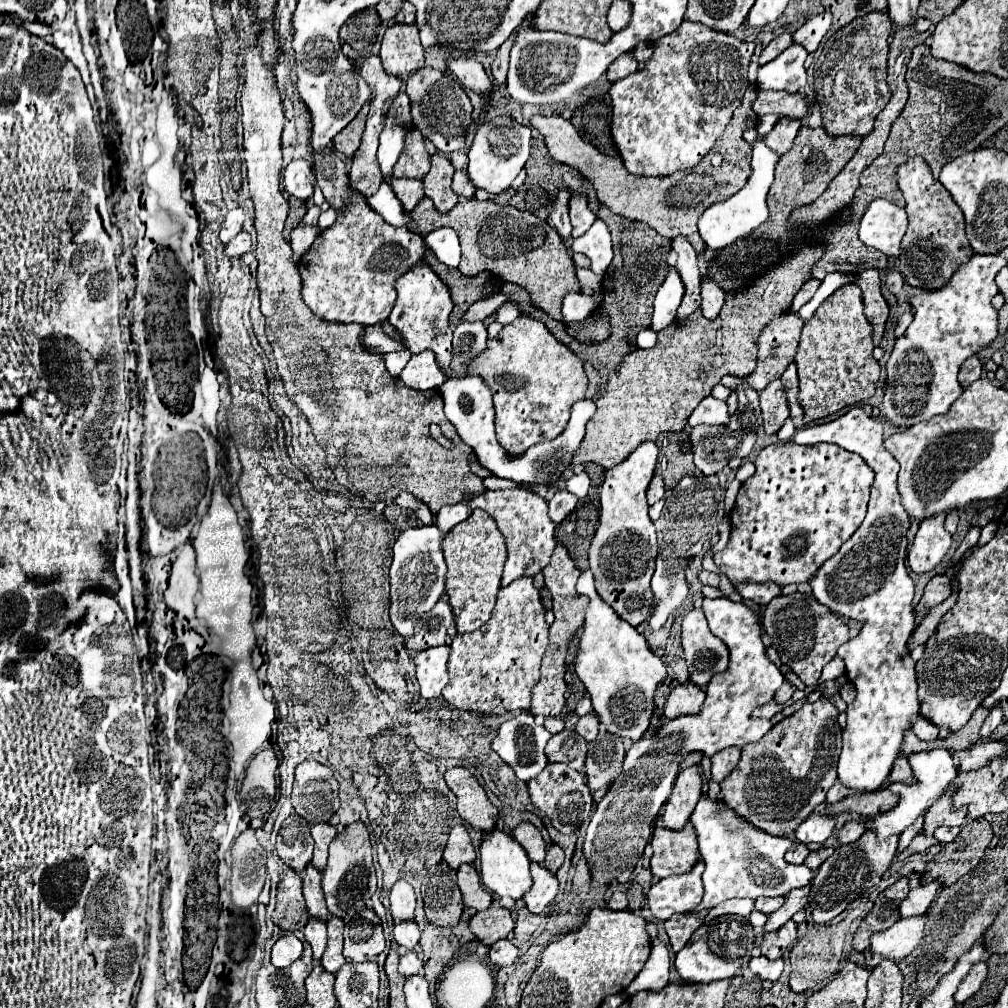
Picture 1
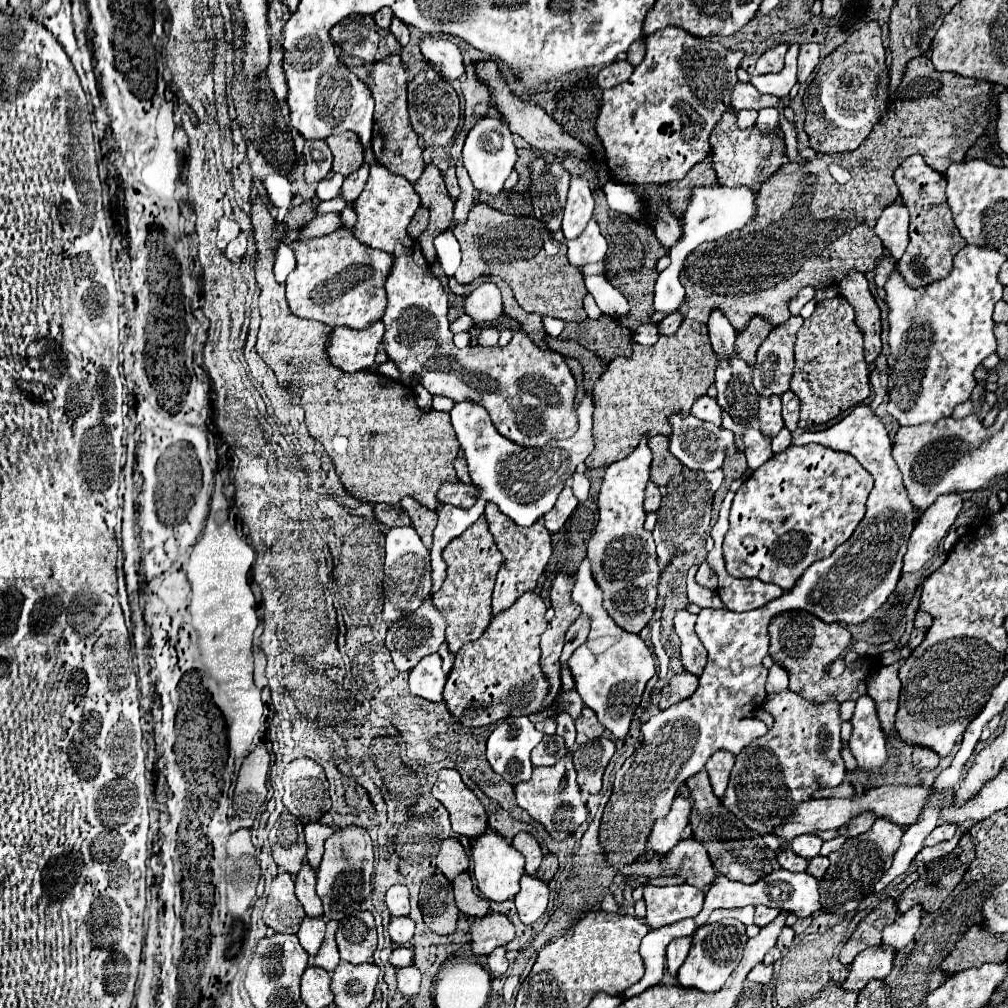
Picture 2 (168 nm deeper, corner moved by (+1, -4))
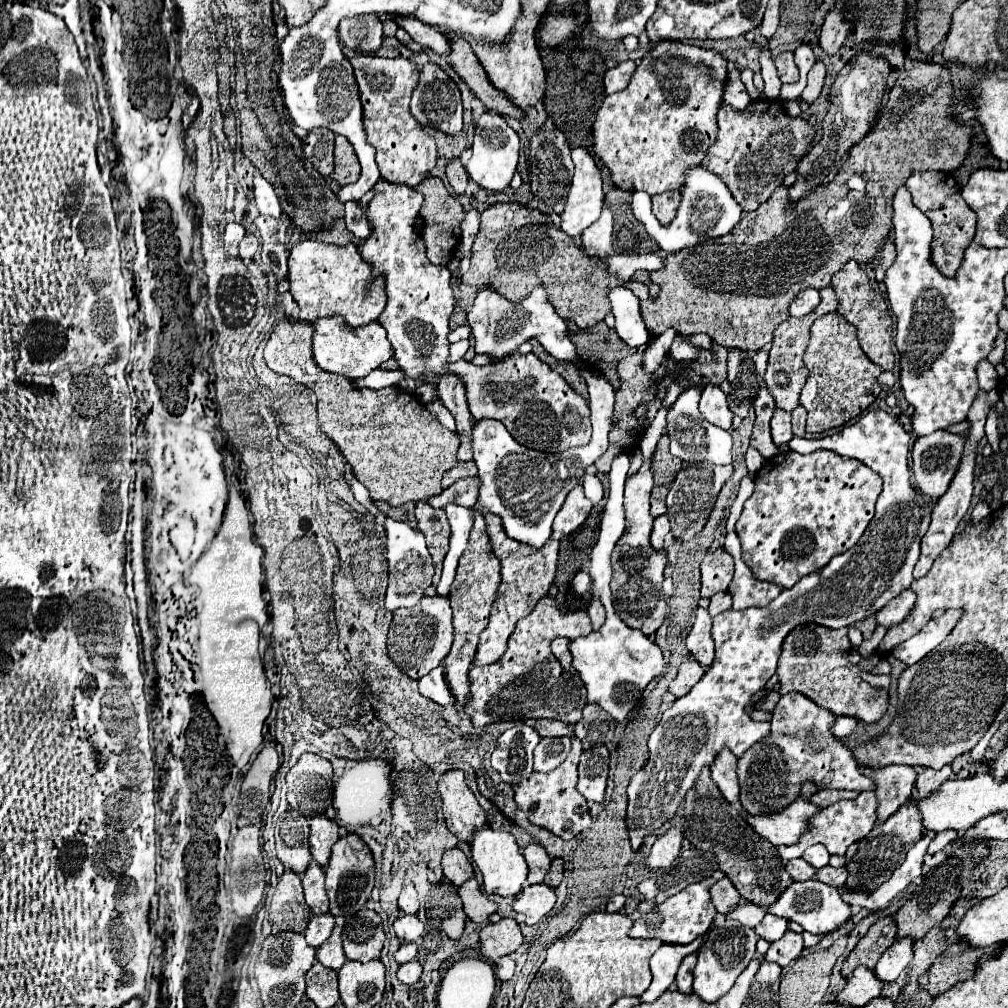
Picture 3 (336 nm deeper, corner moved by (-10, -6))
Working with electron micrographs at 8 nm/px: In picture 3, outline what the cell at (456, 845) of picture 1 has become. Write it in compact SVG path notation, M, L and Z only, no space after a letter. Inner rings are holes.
M458 847L444 851L442 869L444 869L444 877L446 877L450 883L454 883L456 887L460 887L466 879L474 877L474 867L472 867L472 863L468 861L468 857L466 857Z

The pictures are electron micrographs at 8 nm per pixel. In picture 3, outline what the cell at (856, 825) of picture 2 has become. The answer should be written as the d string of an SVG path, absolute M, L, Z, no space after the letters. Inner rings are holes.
M862 763L858 765L858 771L876 783L876 797L878 797L876 825L882 825L912 795L916 771L914 767L908 765L888 765L872 769Z

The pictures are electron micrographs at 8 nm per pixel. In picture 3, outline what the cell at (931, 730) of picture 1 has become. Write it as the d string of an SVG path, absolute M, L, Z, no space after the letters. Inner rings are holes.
M944 765L944 769L920 767L920 773L918 773L918 777L916 777L918 795L922 795L922 797L930 795L942 781L950 779L950 773L952 773L952 767L950 767L950 765Z

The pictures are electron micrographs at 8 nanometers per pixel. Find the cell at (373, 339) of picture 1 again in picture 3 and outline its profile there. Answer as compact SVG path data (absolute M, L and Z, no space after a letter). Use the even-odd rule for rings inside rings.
M338 315L324 317L314 323L312 341L314 341L314 361L322 369L348 379L366 377L372 369L380 367L384 361L392 357L392 345L386 339L386 329L378 321L366 327L350 327Z

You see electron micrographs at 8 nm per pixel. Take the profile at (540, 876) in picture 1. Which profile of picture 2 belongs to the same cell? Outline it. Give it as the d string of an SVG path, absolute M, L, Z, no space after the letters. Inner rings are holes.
M523 875L521 889L515 895L515 907L519 919L523 923L535 923L545 913L547 901L549 901L547 883L533 875Z

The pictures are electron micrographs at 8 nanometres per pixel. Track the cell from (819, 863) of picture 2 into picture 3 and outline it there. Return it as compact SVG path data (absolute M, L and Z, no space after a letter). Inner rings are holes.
M826 865L826 867L822 867L822 869L816 871L814 879L822 881L822 883L826 883L826 885L832 885L832 887L836 887L836 889L840 889L840 887L844 885L844 881L846 881L846 867L838 867L838 869L836 869L836 867Z

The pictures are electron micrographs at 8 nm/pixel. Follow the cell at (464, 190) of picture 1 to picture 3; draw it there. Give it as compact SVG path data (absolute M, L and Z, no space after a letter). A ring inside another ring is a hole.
M454 159L454 161L448 163L448 167L446 167L446 177L448 177L452 189L454 189L458 195L466 191L466 185L468 185L468 173L466 173L464 165L460 163L460 159Z

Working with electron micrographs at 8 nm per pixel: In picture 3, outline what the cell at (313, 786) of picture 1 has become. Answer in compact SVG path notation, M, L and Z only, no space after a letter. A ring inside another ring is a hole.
M304 753L286 775L288 803L294 811L314 817L332 805L332 763L316 753Z

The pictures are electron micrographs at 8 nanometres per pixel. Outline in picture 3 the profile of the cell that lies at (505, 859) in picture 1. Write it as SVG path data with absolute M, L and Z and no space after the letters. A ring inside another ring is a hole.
M484 827L474 833L474 839L470 843L472 847L472 859L476 867L482 873L482 879L486 883L486 893L488 895L500 895L500 897L516 897L528 883L528 865L524 861L524 855L520 847L516 845L514 837L506 831L494 831L490 827Z

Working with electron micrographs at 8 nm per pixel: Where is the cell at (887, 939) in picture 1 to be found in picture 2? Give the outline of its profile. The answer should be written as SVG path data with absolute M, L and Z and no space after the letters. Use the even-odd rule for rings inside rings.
M881 945L861 951L853 959L849 975L841 983L841 987L845 991L859 993L871 979L885 979L885 975L893 967L893 959L895 959L895 953L891 949L883 949Z

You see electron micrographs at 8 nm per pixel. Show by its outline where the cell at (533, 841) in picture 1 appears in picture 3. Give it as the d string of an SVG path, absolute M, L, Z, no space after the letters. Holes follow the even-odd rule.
M532 843L524 849L524 857L528 863L528 883L544 883L544 877L550 869L550 857L546 853L546 849L540 843Z

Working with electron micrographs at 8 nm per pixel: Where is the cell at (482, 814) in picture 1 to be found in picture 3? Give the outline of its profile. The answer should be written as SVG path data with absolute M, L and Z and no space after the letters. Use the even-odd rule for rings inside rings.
M460 769L446 771L438 781L438 791L442 795L442 809L448 829L460 841L472 841L474 831L486 825L486 813L478 799L464 783L464 773Z

